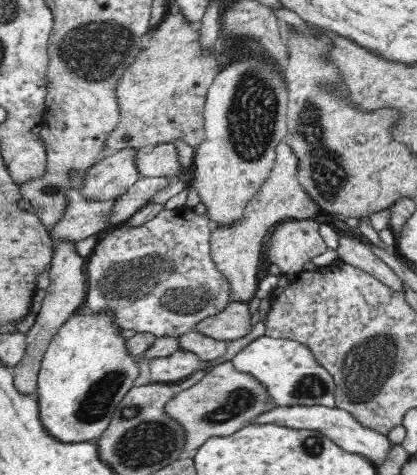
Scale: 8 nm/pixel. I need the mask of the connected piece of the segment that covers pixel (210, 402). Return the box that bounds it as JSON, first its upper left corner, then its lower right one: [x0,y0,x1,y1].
[165,360,274,456]

